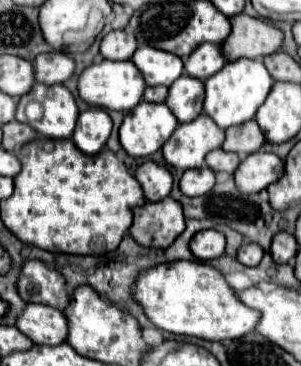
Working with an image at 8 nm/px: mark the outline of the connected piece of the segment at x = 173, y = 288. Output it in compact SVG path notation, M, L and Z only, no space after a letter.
M171 261L149 267L137 275L133 299L157 329L209 341L239 339L259 321L259 313L243 305L223 275L203 261Z

